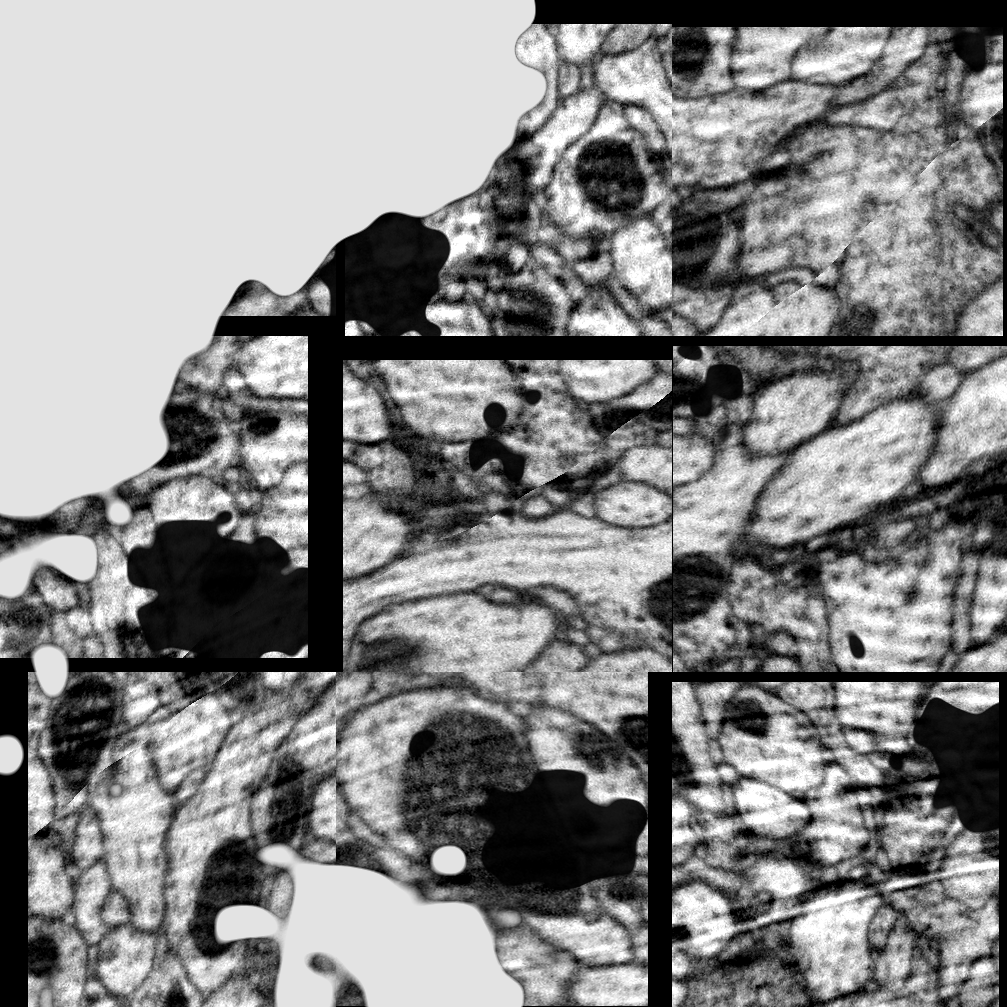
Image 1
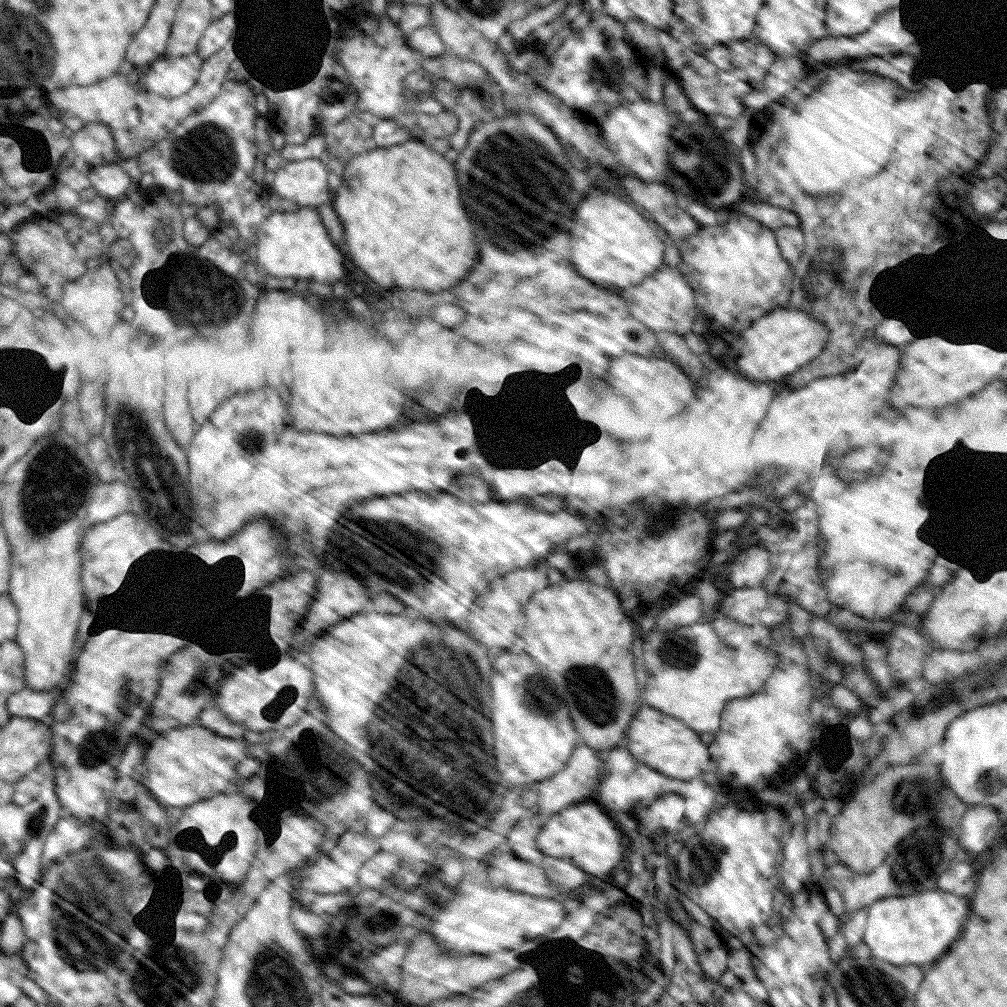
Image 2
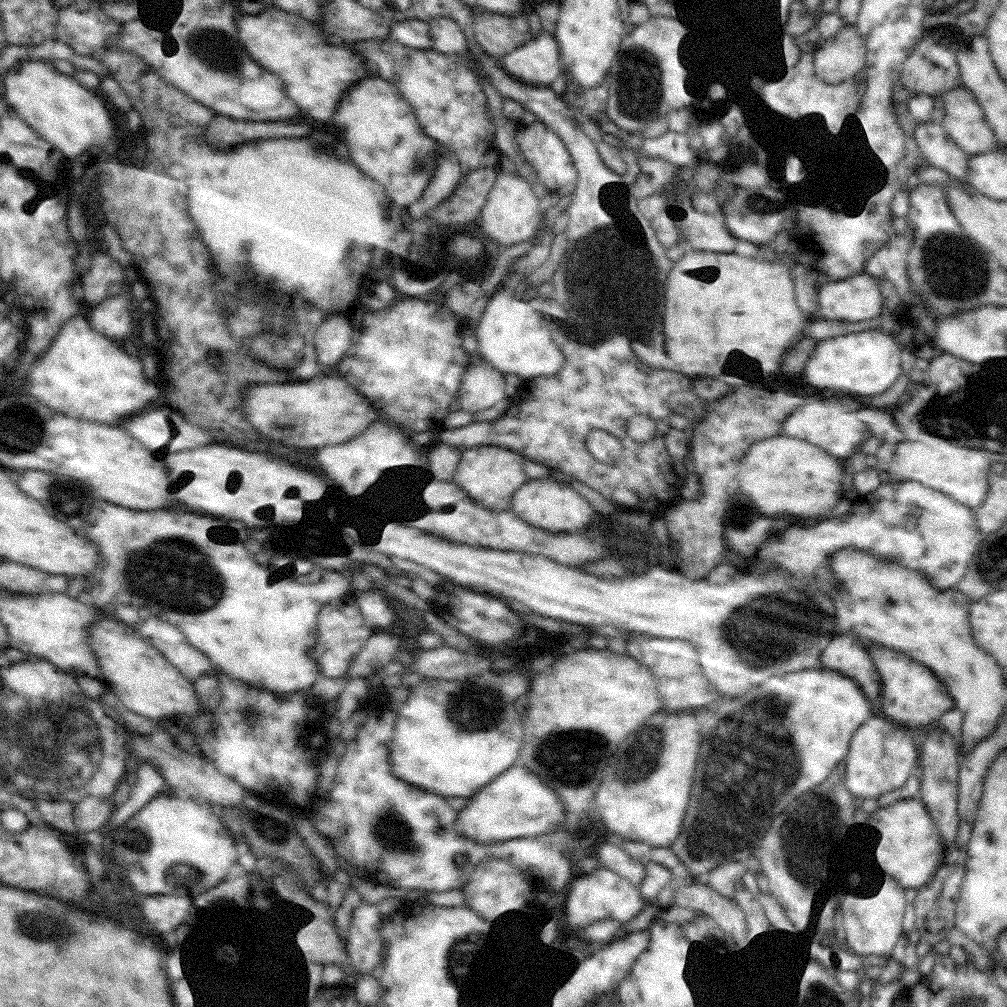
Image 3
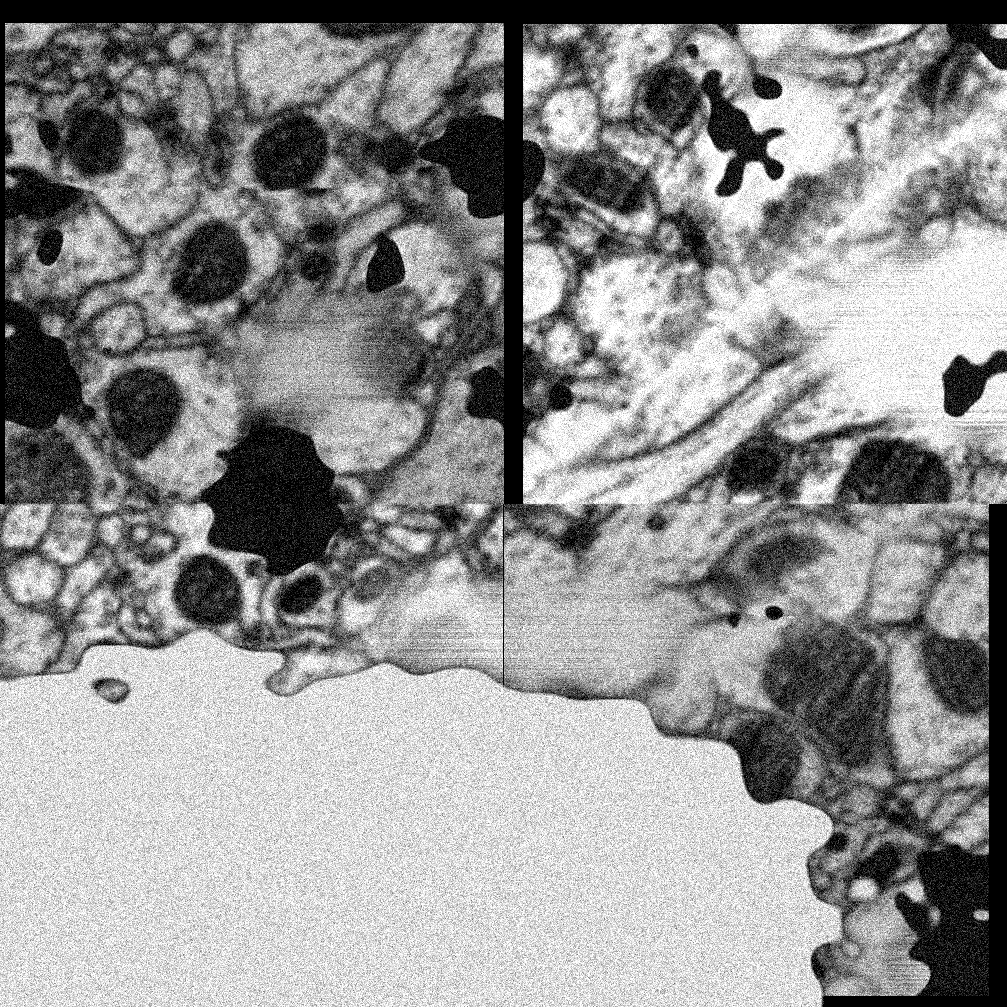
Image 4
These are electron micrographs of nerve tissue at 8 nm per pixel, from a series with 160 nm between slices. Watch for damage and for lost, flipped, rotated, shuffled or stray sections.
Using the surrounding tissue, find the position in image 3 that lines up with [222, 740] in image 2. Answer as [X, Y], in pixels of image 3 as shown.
[885, 811]

